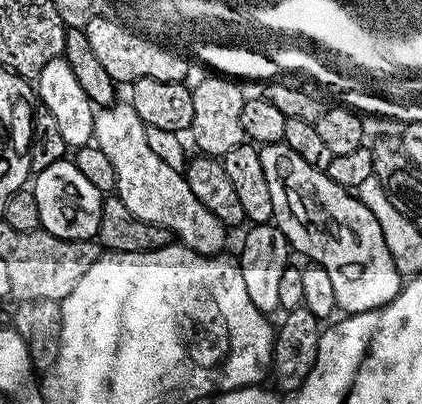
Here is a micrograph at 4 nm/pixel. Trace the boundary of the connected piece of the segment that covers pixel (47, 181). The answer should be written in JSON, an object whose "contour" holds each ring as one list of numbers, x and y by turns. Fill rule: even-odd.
{"contour":[[64,159,45,167,45,171,34,174,33,188,37,199,37,215,41,228,57,239,90,241,98,238,101,227,101,207,105,194,97,191,81,171,77,171,74,160]]}

